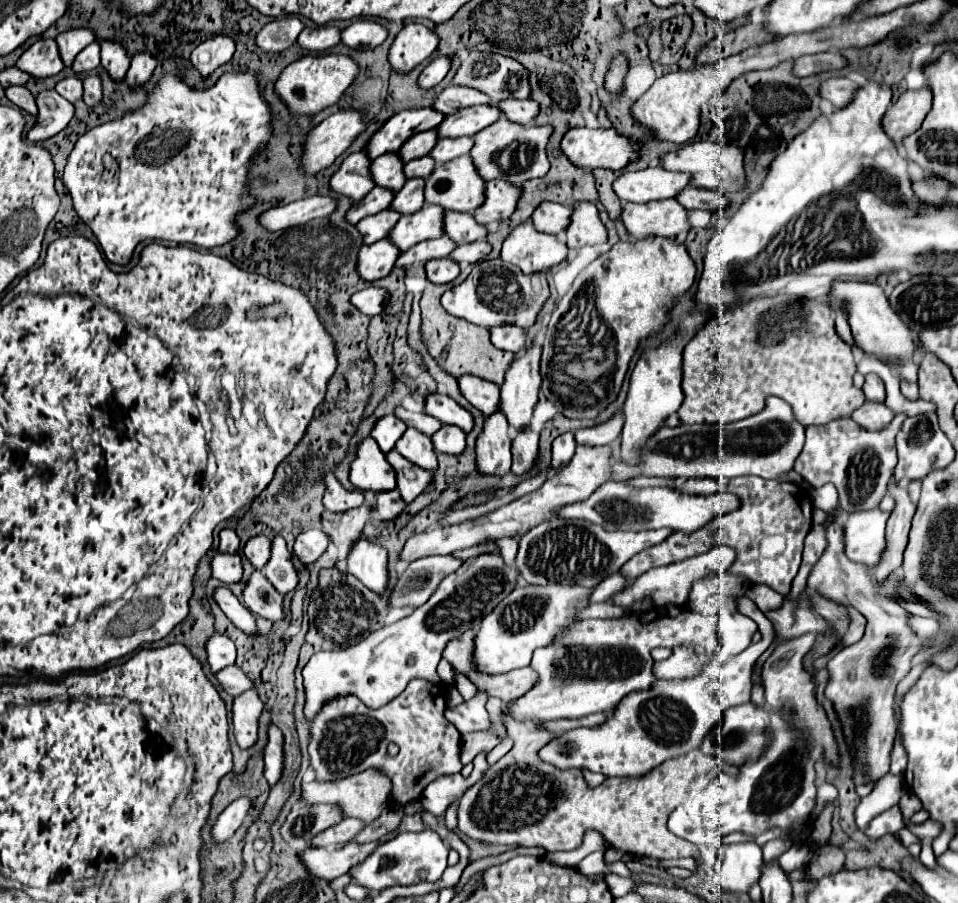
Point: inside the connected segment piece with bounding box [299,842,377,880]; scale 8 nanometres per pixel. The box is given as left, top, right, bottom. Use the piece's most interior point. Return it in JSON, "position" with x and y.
{"position":[326,863]}

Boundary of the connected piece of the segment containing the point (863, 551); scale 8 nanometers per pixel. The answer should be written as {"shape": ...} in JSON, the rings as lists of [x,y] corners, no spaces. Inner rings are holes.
{"shape":[[[873,508],[867,512],[853,512],[845,522],[845,552],[853,562],[867,564],[873,568],[887,548],[885,522],[889,512]]]}

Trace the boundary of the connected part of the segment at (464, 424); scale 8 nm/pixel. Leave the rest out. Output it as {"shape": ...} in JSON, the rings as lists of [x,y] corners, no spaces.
{"shape":[[[433,392],[431,396],[427,396],[425,412],[445,424],[459,426],[463,432],[469,432],[473,428],[473,416],[465,408],[461,408],[455,400],[451,400],[447,394]]]}

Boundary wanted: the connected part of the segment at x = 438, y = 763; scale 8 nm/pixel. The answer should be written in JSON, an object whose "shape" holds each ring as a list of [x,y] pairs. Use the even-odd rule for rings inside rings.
{"shape":[[[411,680],[397,698],[377,710],[369,710],[359,698],[353,696],[331,700],[311,722],[313,740],[309,744],[309,756],[315,778],[329,782],[375,768],[383,770],[383,774],[391,780],[391,790],[387,796],[389,804],[405,806],[415,798],[419,800],[423,790],[435,778],[461,772],[461,734],[443,716],[447,706],[445,698],[445,686],[431,684],[427,680]],[[389,742],[399,746],[399,754],[393,758],[387,758]]]}

